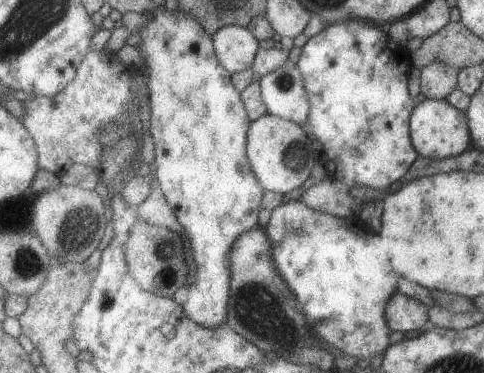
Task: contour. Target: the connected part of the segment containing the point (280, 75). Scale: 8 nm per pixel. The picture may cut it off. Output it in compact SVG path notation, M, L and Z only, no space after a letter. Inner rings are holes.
M287 60L285 65L262 76L260 84L269 113L299 125L307 123L311 102L297 63Z

